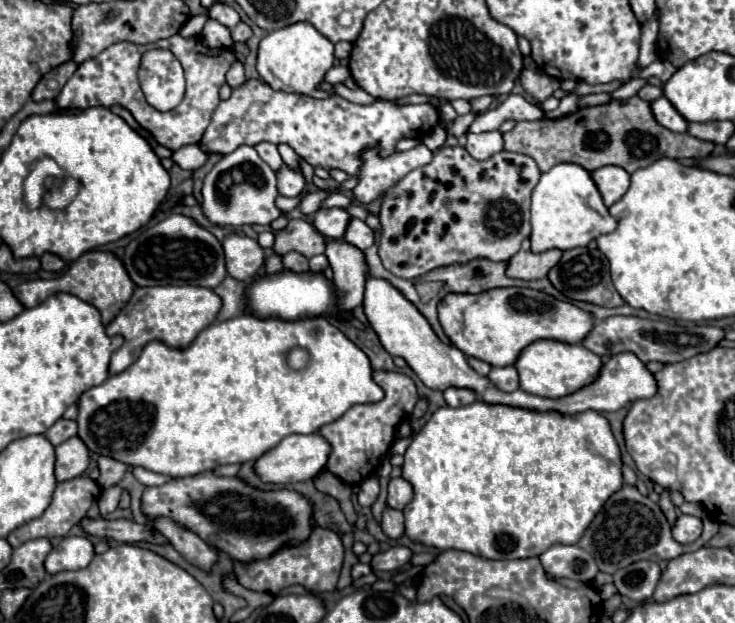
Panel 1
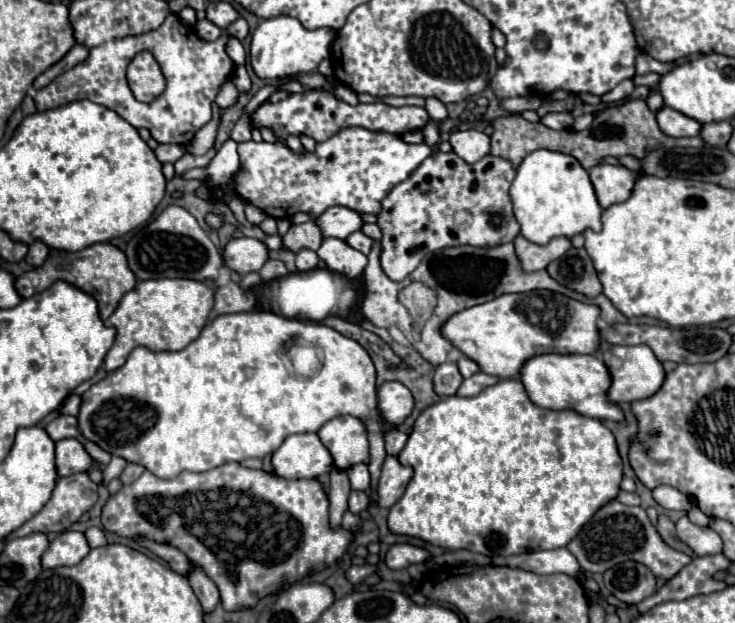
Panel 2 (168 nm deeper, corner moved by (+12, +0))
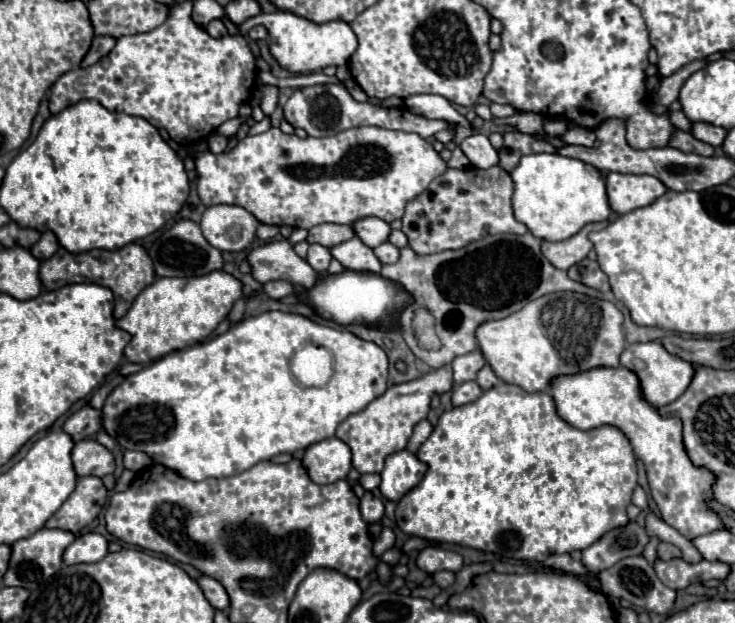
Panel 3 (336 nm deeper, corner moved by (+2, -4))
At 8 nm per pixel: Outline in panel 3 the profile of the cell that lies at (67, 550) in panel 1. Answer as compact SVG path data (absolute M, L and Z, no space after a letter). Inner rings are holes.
M88 532L80 534L64 552L66 564L78 562L98 562L108 554L108 540L102 534Z

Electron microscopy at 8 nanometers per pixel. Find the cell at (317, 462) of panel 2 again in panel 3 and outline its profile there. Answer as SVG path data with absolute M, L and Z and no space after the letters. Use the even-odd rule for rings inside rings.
M328 438L306 448L304 466L316 484L332 484L348 476L352 468L350 446L340 438Z

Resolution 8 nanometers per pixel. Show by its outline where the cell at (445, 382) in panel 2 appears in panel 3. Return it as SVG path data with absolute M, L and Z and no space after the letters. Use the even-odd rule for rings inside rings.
M474 350L470 354L464 354L464 356L458 356L454 362L452 362L452 368L454 368L454 380L456 384L462 384L462 382L468 382L468 380L476 380L476 374L480 368L484 368L486 364L486 358L480 350Z

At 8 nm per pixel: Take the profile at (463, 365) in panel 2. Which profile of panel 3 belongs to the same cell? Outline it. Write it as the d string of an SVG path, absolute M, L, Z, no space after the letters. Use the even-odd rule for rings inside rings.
M486 366L486 368L482 368L482 372L478 372L476 382L480 384L480 388L482 388L482 390L490 390L490 388L494 388L494 386L500 382L500 378L492 372L492 368L490 368L490 366Z

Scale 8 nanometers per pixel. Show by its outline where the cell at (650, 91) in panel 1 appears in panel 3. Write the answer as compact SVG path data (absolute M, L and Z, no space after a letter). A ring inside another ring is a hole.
M682 110L672 112L670 120L672 120L672 124L674 124L678 130L684 130L684 132L690 132L690 130L692 130L692 122L684 116L684 112L682 112Z

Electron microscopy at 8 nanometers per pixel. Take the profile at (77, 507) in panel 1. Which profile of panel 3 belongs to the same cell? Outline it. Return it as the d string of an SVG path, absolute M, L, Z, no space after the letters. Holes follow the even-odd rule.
M96 476L80 478L76 490L60 506L60 510L46 522L46 526L78 534L100 514L106 500L108 500L108 490L100 478Z

